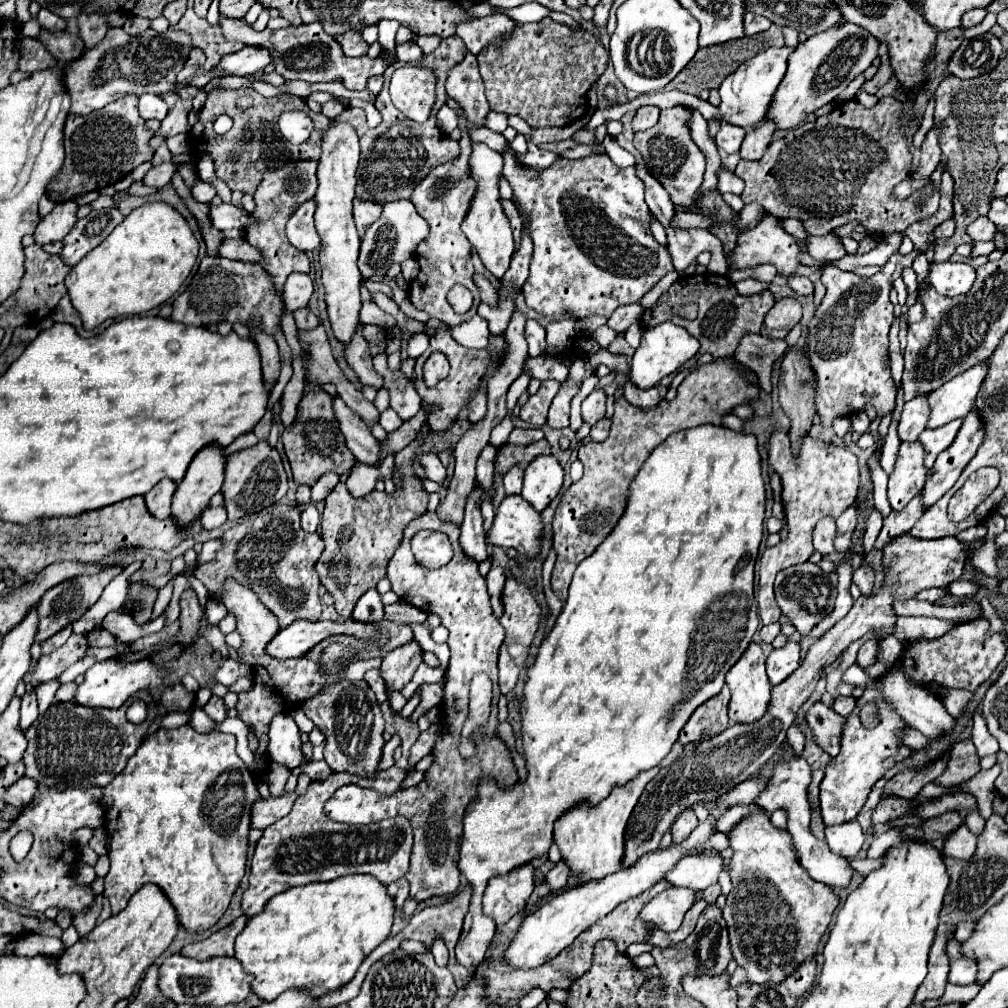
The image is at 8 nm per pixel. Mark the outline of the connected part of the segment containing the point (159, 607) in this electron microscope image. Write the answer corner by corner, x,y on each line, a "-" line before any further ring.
173,578
170,580
169,583
166,584
163,588
159,590
158,598
155,602
153,607
152,615
150,621
155,620
158,618
165,610
167,605
169,604
172,596
172,585
173,585

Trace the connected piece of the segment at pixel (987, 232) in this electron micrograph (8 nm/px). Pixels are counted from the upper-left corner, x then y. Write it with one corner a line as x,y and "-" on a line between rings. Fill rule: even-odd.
980,216
976,222
972,222
972,224
968,226
968,234
970,234
972,240
990,241
993,240
996,232
996,227
986,216

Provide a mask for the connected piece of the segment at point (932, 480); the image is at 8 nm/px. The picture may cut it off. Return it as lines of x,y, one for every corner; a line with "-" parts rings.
972,410
964,418
956,434
956,440
944,452
938,454
932,470
928,470
926,474
926,484
922,488
924,508
936,504
954,486
954,482
962,474
962,468
976,454
976,448
980,446
982,438
984,438
984,428
980,428
980,418
976,416
976,410

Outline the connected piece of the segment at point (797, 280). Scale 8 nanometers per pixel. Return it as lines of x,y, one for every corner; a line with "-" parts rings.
790,276
788,284
796,294
812,294
814,292
814,284
804,276

